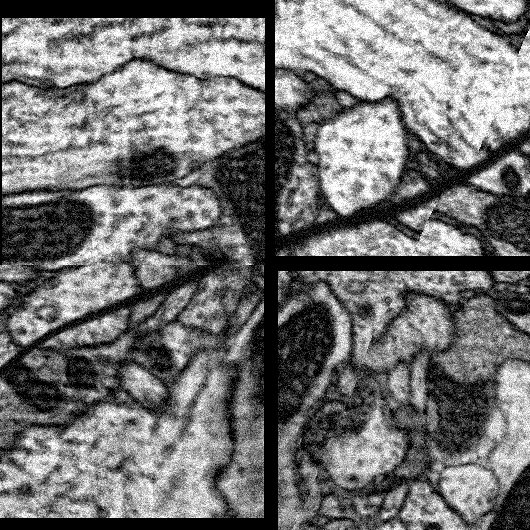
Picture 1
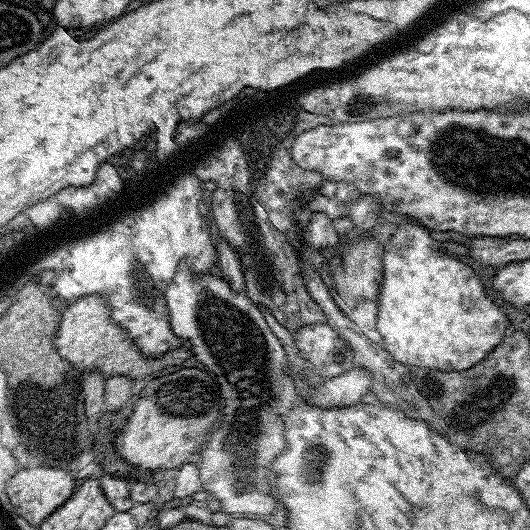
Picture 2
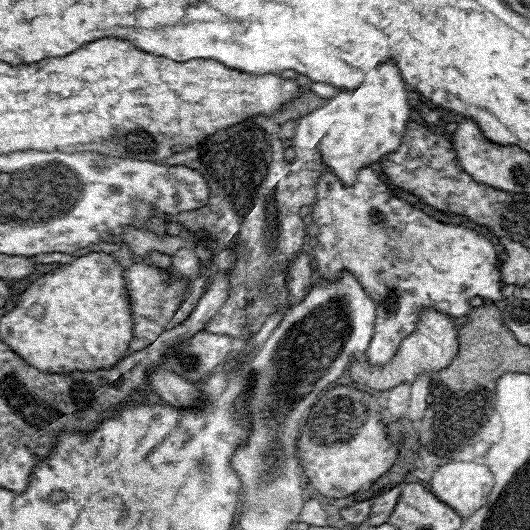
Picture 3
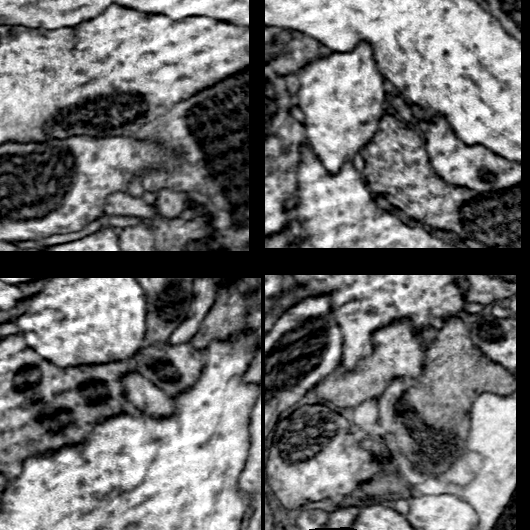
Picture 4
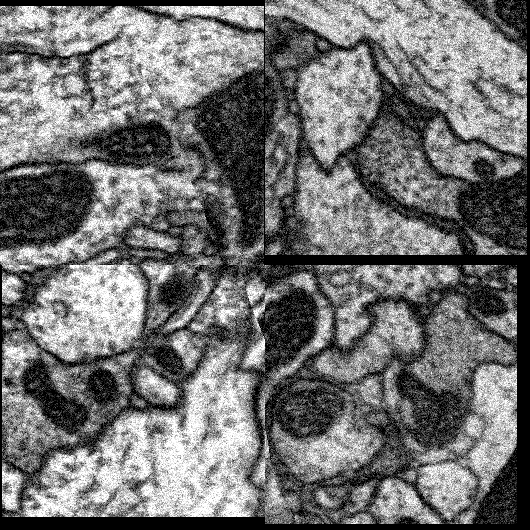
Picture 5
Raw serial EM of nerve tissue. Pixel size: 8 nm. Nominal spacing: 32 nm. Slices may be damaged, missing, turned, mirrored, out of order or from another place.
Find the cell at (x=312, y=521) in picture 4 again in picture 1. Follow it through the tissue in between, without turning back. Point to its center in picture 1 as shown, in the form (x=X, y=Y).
(x=370, y=505)

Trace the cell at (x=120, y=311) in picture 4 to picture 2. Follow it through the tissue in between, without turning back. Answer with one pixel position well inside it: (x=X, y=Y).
(x=434, y=315)

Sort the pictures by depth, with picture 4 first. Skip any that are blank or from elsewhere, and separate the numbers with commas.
4, 5, 1, 3, 2

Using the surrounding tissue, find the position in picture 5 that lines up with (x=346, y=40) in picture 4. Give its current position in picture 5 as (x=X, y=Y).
(x=344, y=35)

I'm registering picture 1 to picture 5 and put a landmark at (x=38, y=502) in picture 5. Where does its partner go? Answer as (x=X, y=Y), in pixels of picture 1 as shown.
(x=7, y=474)

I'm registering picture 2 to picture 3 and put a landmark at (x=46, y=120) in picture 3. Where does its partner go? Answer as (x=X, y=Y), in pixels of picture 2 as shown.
(x=460, y=79)

